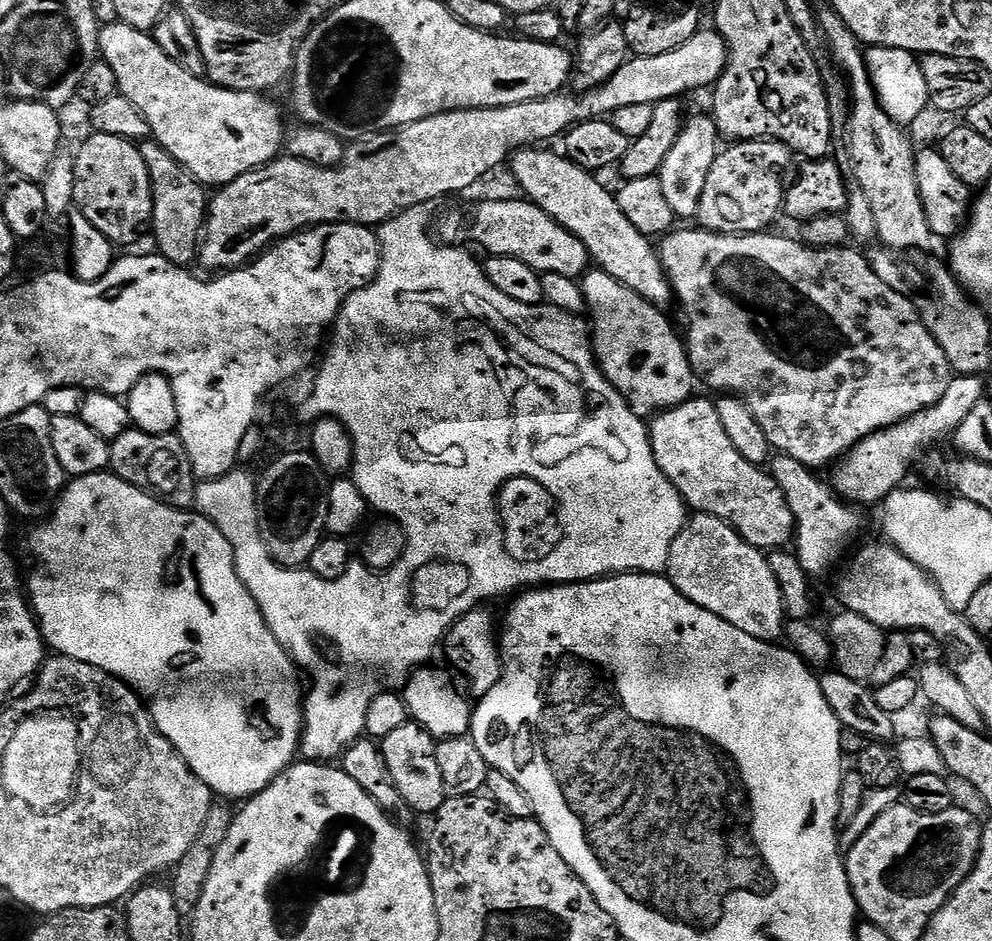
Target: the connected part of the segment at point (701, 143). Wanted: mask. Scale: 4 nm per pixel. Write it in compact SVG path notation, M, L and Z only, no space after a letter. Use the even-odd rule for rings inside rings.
M689 115L684 121L684 129L678 134L678 142L670 146L670 154L666 154L666 162L662 162L658 179L662 182L662 191L666 193L666 202L670 202L670 210L674 210L681 221L688 222L695 217L702 190L706 190L710 166L714 166L718 155L716 140L718 133L711 115Z

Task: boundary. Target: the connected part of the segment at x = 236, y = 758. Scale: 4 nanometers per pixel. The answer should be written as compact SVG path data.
M108 470L75 477L65 487L60 499L55 501L47 519L40 523L44 522L33 530L28 540L32 569L26 572L26 595L32 605L32 615L40 625L40 633L44 635L45 645L53 653L100 668L133 688L150 705L152 719L162 735L176 747L192 773L217 797L228 802L243 802L270 786L274 778L293 764L301 751L306 692L303 687L300 689L302 676L296 664L286 654L278 638L274 638L266 618L262 618L258 602L254 602L250 590L246 590L238 576L234 550L230 550L230 542L226 542L222 530L199 512L163 504Z

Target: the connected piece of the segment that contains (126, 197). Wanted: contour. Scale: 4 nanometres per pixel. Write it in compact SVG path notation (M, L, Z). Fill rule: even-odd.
M92 132L74 155L75 207L110 241L132 241L143 233L152 222L152 183L139 147L131 140L114 138L114 134Z

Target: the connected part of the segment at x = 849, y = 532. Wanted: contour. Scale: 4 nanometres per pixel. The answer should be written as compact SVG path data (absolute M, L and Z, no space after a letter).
M777 455L770 464L770 475L776 479L778 486L784 494L786 500L790 502L790 510L796 518L796 534L794 537L794 555L799 558L800 565L809 577L816 578L823 574L827 568L832 568L840 560L840 555L852 544L852 539L860 532L864 520L860 517L861 509L853 506L849 501L840 499L835 491L827 483L819 480L817 473L808 468L802 462L798 462L789 456Z

